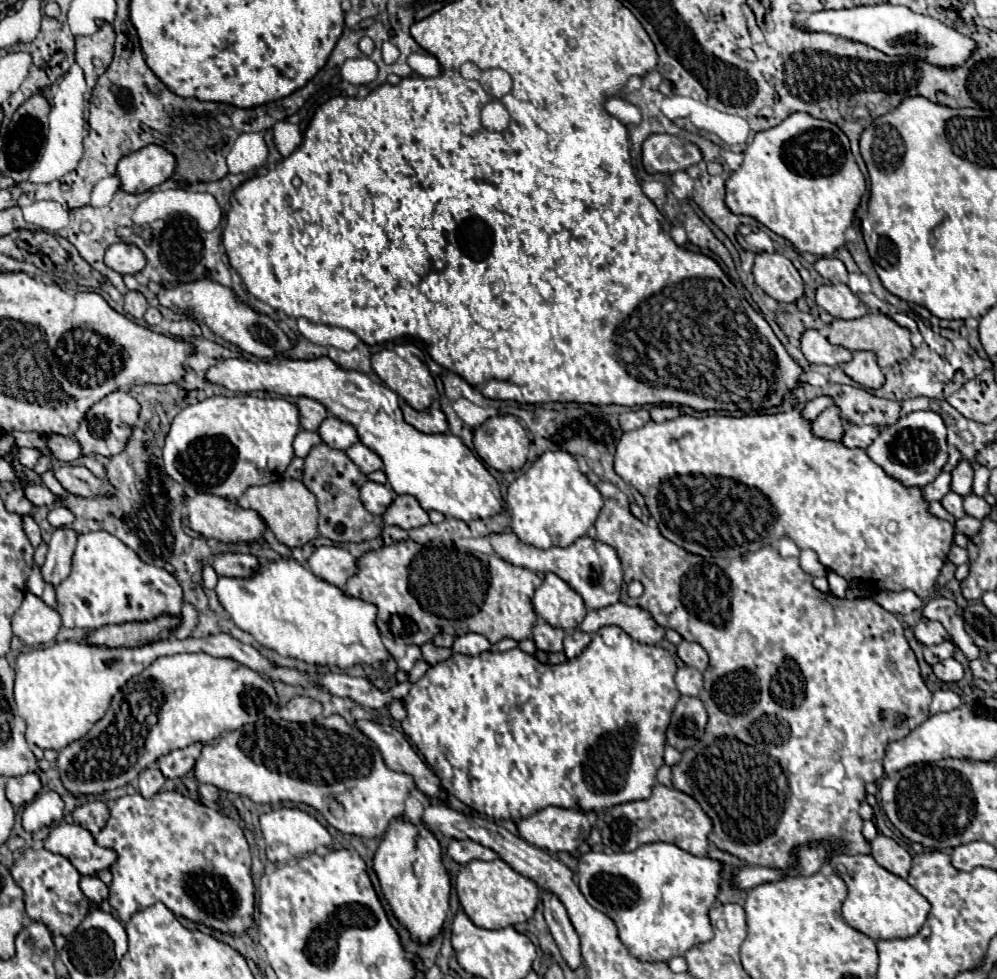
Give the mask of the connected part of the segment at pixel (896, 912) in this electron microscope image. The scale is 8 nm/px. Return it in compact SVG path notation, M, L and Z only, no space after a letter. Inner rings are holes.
M834 855L830 859L830 865L832 869L836 869L838 865L844 865L846 869L846 873L840 875L848 887L848 897L842 905L842 915L850 927L862 931L874 941L912 937L920 931L930 913L930 903L902 877L888 873L874 861L872 855Z

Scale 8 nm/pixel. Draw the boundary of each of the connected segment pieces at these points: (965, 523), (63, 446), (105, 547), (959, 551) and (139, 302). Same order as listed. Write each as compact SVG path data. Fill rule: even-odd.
M964 515L962 519L956 519L954 529L956 529L956 533L962 533L966 537L972 537L974 533L980 531L980 521L974 519L974 517L970 517L970 515Z
M48 435L48 449L58 461L64 461L64 463L78 459L82 453L80 445L76 445L74 439L62 437L62 435Z
M92 531L78 537L72 573L56 587L56 599L64 627L98 629L108 623L154 621L160 615L180 617L184 591L172 573L144 563L134 549L128 549L112 533Z
M952 543L950 547L950 553L948 553L948 559L954 563L954 565L962 565L968 561L968 551L956 543Z
M128 291L128 293L124 295L124 299L126 299L124 309L126 309L132 317L142 319L144 313L146 313L146 309L148 309L148 301L146 301L146 297L144 297L142 293L138 293L138 291Z

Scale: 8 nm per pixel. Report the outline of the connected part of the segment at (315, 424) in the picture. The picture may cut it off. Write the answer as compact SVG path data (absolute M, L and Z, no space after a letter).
M310 397L298 399L298 411L300 411L300 427L308 431L318 431L322 419L328 415L326 407Z

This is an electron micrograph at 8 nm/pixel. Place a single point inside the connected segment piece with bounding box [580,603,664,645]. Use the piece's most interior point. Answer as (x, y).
(638, 623)

